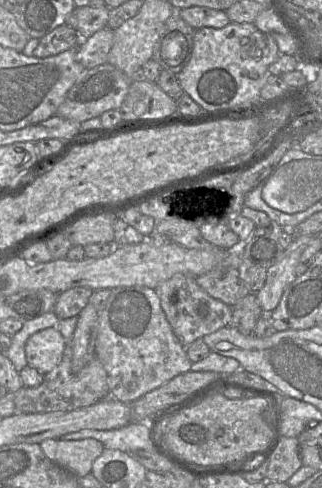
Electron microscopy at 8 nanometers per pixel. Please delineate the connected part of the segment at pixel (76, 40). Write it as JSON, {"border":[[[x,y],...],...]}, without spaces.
{"border":[[[64,23],[39,39],[34,56],[45,58],[71,49],[77,49],[78,52],[81,40],[80,34]]]}

